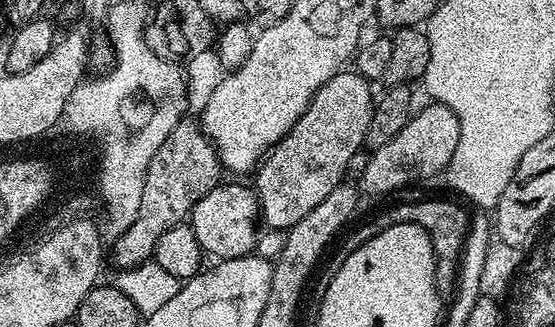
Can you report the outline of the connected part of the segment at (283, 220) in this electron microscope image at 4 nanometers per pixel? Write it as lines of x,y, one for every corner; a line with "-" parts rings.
340,70
317,90
301,118
268,151
254,173
253,187
259,197
259,214
264,225
289,230
309,210
325,202
338,184
344,183
351,159
364,147
371,121
372,81
354,70

